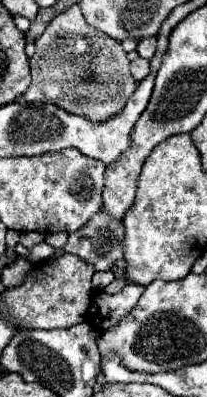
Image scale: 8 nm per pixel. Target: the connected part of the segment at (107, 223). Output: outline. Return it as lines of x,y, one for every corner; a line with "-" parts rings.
97,213
87,227
69,233
65,251
87,259
97,271
109,271
115,261
123,259
123,223

